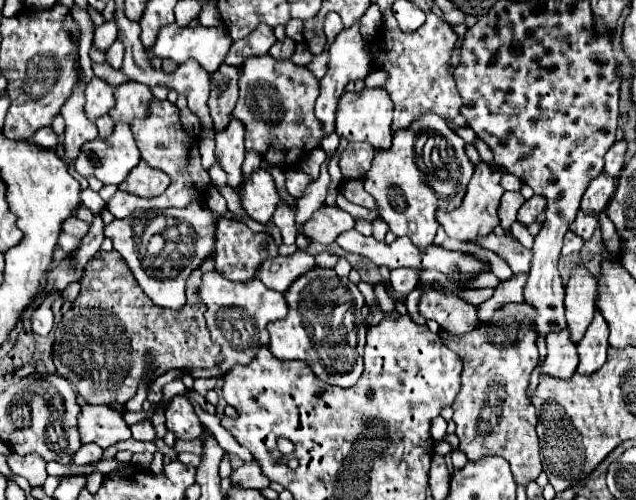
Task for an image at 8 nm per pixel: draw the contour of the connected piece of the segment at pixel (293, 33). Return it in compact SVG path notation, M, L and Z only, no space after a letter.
M291 19L285 27L285 34L296 43L302 42L304 40L303 21L300 19Z

